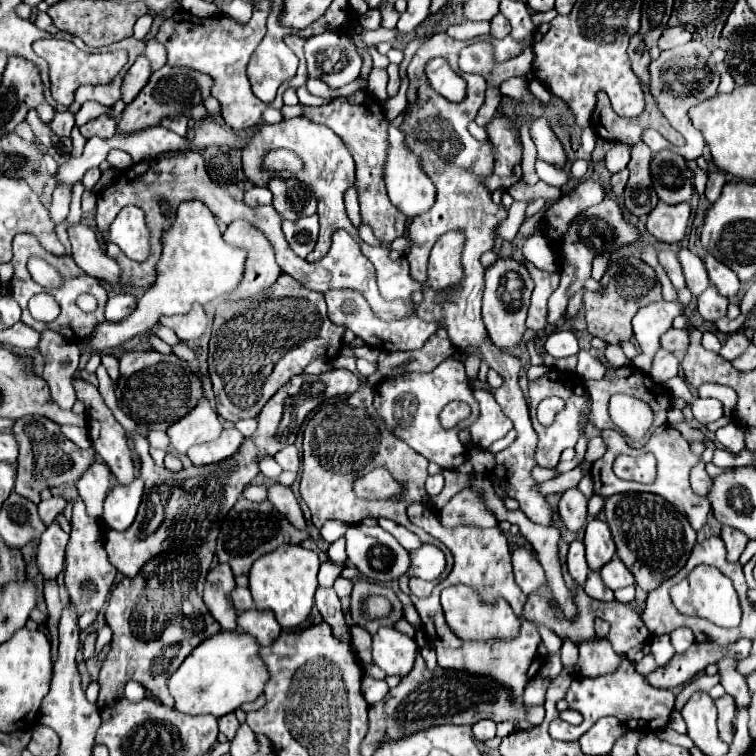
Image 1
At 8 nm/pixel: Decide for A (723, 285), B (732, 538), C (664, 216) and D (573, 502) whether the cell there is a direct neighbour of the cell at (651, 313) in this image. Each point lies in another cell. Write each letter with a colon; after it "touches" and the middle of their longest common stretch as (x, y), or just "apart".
A: apart
B: apart
C: apart
D: apart

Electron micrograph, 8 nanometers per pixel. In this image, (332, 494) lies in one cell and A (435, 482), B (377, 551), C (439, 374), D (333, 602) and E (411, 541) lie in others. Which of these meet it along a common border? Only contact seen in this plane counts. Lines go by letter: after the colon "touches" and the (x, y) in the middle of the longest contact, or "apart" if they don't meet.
A: touches (425, 486)
B: touches (355, 523)
C: touches (395, 435)
D: apart
E: touches (403, 526)

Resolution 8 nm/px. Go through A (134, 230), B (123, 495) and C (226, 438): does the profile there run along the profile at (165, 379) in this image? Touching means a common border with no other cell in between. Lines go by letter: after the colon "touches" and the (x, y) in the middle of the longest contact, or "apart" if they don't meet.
A: apart
B: apart
C: apart

